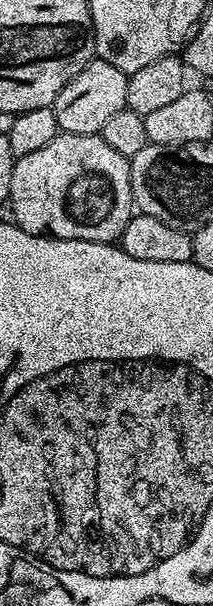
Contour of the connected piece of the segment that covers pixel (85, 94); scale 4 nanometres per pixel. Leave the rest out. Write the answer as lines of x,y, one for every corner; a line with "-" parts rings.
99,57
93,58
80,70
78,77
74,77
58,93
58,97
52,103
51,109
58,117
60,131
65,135
99,135
101,129
123,107
128,106
126,101
126,89
128,88
128,76
123,71
114,69
106,61

